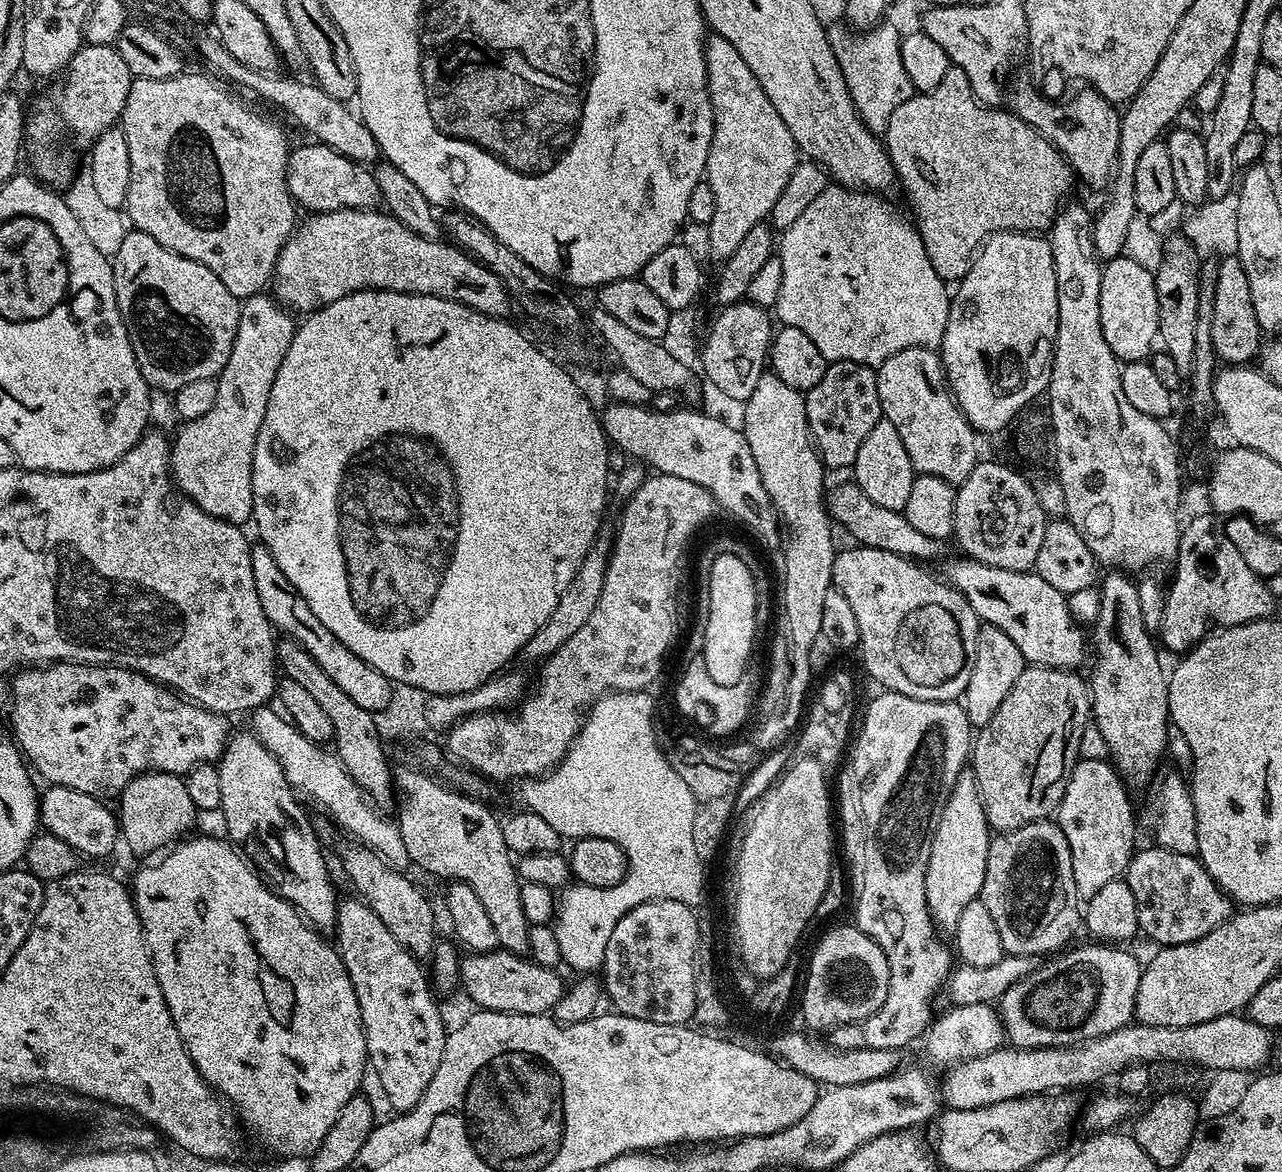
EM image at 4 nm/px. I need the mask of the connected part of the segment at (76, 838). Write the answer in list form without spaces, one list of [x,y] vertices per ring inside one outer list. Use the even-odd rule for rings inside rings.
[[[57,784],[45,787],[40,796],[40,824],[43,831],[53,832],[62,842],[66,842],[81,857],[108,856],[116,848],[116,840],[121,839],[118,816],[107,808],[105,801],[98,796],[82,794]]]

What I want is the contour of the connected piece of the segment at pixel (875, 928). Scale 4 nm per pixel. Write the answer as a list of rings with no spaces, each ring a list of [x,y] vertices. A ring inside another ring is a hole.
[[[879,693],[864,712],[864,725],[855,733],[847,753],[848,765],[840,772],[838,796],[838,832],[844,835],[844,856],[848,859],[846,876],[850,881],[850,904],[856,907],[855,927],[878,942],[890,966],[886,1002],[874,1014],[855,1024],[831,1029],[834,1048],[891,1048],[904,1050],[911,1040],[919,1041],[934,1020],[932,999],[941,995],[954,967],[954,952],[940,941],[941,933],[932,922],[926,898],[926,870],[934,830],[942,810],[954,790],[956,780],[965,771],[974,743],[974,726],[963,707],[951,700],[919,700],[906,694]]]

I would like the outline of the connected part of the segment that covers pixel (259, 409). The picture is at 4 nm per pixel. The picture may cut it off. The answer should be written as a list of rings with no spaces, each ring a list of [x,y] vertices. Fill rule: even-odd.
[[[268,294],[249,296],[241,303],[234,350],[230,350],[230,358],[216,380],[218,398],[214,398],[214,406],[210,406],[210,410],[206,410],[202,418],[187,421],[183,425],[184,429],[177,434],[176,440],[174,436],[170,444],[170,471],[175,487],[190,497],[206,514],[222,518],[231,524],[244,526],[252,520],[254,446],[258,430],[262,426],[262,418],[266,418],[270,386],[274,386],[278,366],[282,366],[282,358],[286,358],[286,350],[290,350],[290,342],[298,327],[297,321],[292,319],[293,313],[277,304]]]

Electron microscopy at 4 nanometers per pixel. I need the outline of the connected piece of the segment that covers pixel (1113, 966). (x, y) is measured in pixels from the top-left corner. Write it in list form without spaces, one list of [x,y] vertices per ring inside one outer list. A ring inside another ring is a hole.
[[[1092,942],[1089,948],[1065,951],[1060,954],[1065,956],[1057,955],[1054,958],[1057,960],[1046,965],[1043,963],[1025,980],[1006,990],[1002,1001],[1002,1016],[1010,1025],[1006,1032],[1007,1039],[1017,1048],[1037,1047],[1038,1040],[1028,1033],[1028,1016],[1034,1023],[1044,1028],[1053,1028],[1056,1032],[1084,1028],[1095,1016],[1094,1032],[1098,1036],[1129,1027],[1134,1020],[1142,964],[1120,948],[1123,947]]]

